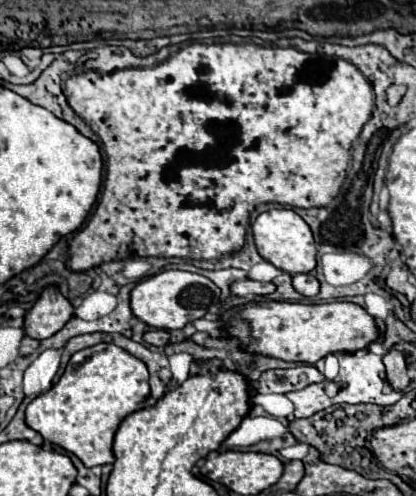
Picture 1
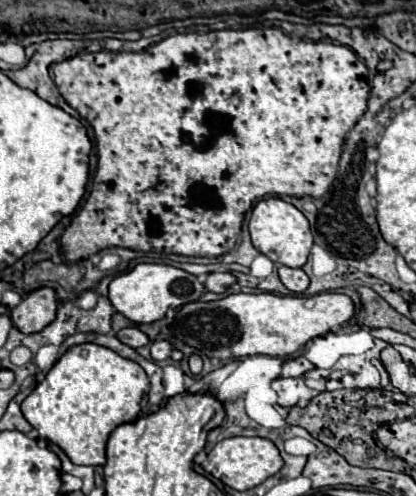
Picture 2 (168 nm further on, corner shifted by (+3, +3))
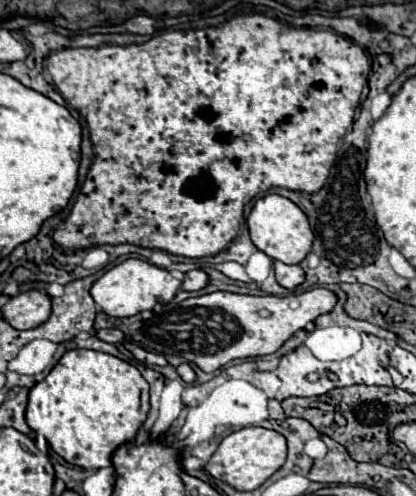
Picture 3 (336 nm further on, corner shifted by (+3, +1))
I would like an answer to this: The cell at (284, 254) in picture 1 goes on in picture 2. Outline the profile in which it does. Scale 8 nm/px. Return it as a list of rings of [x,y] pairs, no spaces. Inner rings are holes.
[[[279,197],[261,199],[253,207],[251,219],[249,219],[249,233],[257,251],[261,251],[273,263],[285,265],[285,267],[303,267],[313,247],[313,235],[305,215],[297,207],[293,207],[291,203]]]

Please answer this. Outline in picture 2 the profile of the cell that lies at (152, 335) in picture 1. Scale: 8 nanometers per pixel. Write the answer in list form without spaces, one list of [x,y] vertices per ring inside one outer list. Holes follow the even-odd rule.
[[[137,327],[121,329],[121,331],[117,333],[117,337],[119,337],[125,345],[129,345],[129,347],[133,347],[133,349],[139,349],[139,347],[143,347],[143,345],[149,343],[149,337],[147,337],[141,329],[137,329]]]

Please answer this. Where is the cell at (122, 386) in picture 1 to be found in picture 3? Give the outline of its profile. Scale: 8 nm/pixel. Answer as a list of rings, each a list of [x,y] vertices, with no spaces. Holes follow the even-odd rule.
[[[91,349],[65,351],[59,363],[51,369],[51,373],[29,391],[27,425],[35,433],[43,435],[51,449],[57,455],[61,455],[69,465],[77,465],[81,469],[111,467],[115,449],[121,447],[123,443],[131,443],[147,417],[149,411],[147,393],[149,393],[147,381],[131,363]]]

